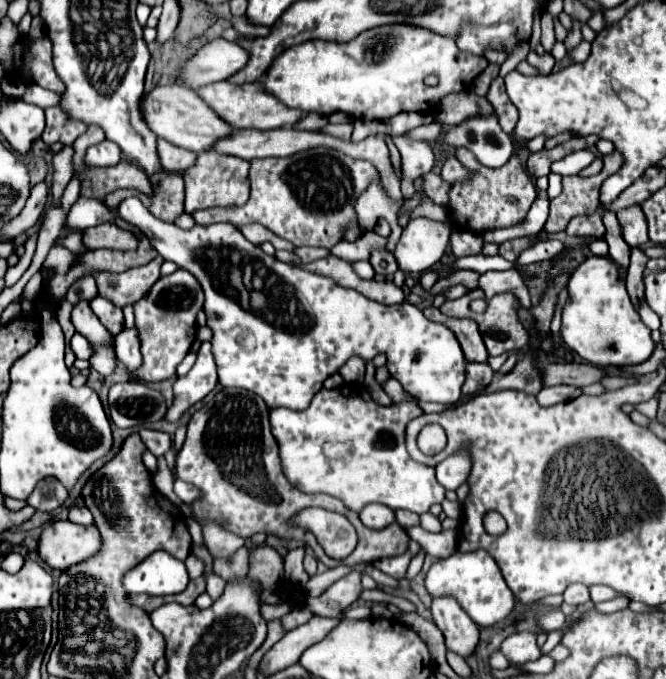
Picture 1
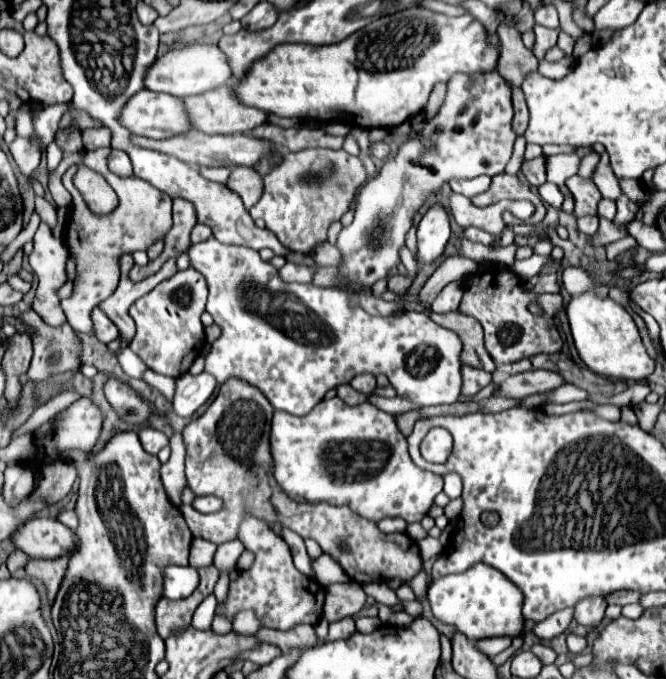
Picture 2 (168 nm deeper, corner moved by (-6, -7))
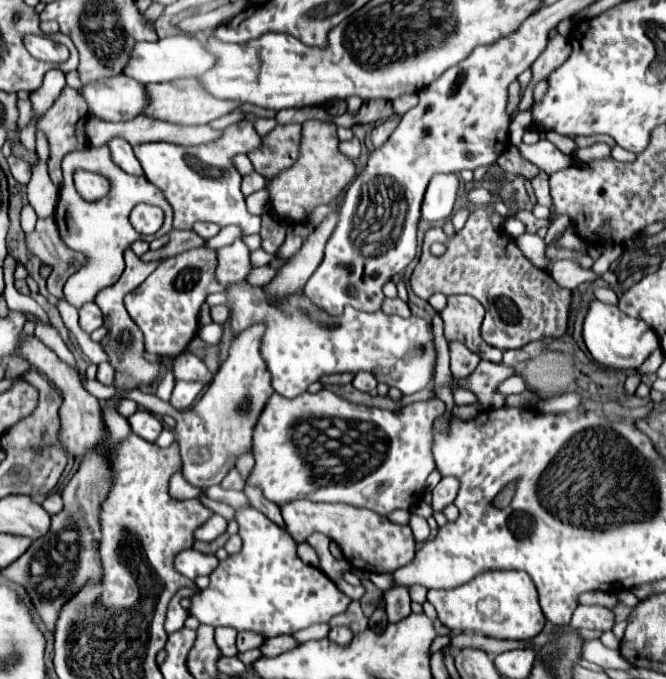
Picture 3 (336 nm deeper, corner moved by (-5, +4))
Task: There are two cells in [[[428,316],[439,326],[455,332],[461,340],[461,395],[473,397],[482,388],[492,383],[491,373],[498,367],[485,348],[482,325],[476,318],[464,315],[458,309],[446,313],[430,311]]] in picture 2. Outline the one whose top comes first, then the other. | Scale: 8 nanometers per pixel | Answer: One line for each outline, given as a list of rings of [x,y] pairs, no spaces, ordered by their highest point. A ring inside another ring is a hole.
[[[460,310],[446,313],[435,313],[430,311],[428,316],[433,322],[452,330],[461,340],[462,351],[460,359],[462,364],[480,368],[492,373],[496,370],[493,358],[487,352],[484,344],[484,330],[476,318],[464,315]]]
[[[466,364],[461,365],[461,376],[461,395],[463,397],[473,397],[473,395],[481,391],[482,388],[486,388],[489,383],[492,383],[491,373]]]

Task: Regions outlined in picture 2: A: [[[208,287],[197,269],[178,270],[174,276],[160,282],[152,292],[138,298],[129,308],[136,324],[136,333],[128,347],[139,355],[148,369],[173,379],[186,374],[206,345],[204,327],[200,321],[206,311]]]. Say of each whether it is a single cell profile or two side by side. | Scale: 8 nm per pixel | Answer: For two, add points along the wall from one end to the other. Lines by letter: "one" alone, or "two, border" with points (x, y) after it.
A: one

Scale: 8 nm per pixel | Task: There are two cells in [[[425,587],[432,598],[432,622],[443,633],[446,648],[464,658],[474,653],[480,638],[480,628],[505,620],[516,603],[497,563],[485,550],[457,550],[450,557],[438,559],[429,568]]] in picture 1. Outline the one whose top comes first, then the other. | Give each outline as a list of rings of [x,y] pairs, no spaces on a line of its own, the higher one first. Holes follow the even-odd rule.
[[[457,550],[450,557],[438,559],[429,568],[425,587],[431,598],[442,596],[456,598],[463,611],[479,628],[490,627],[505,620],[516,603],[516,598],[506,585],[497,563],[485,550],[470,552]]]
[[[433,597],[430,611],[432,622],[443,633],[446,648],[464,658],[472,655],[479,642],[480,628],[463,611],[456,598]]]

